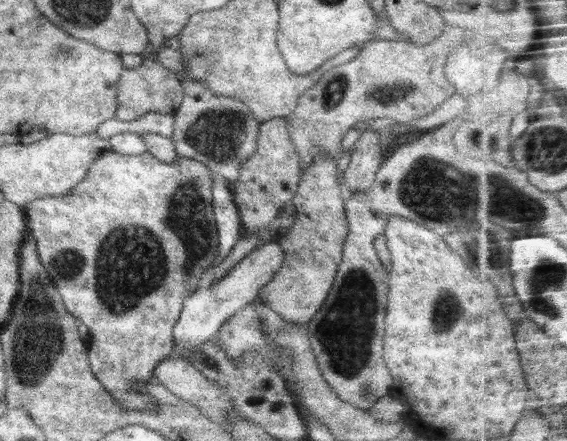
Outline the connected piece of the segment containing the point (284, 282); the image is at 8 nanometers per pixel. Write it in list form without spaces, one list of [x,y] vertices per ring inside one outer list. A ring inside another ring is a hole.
[[[320,155],[300,175],[300,182],[294,204],[293,229],[287,229],[287,237],[279,239],[285,263],[273,275],[273,280],[260,288],[262,302],[269,305],[287,323],[306,327],[309,320],[319,311],[328,298],[336,279],[342,258],[342,249],[347,237],[348,223],[344,207],[345,189],[338,179],[335,160]]]

